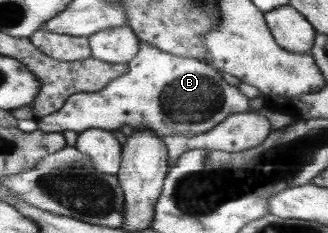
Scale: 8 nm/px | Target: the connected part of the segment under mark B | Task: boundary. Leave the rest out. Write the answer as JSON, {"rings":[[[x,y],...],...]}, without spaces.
{"rings":[[[140,42],[140,53],[127,62],[128,72],[100,92],[81,92],[72,95],[54,115],[37,120],[38,130],[50,132],[75,131],[93,128],[120,129],[124,124],[135,130],[151,130],[164,138],[170,135],[192,137],[206,133],[225,121],[229,115],[245,111],[258,112],[271,121],[272,130],[292,126],[294,116],[272,107],[250,109],[250,98],[222,79],[220,72],[204,60],[171,55],[169,52]]]}

